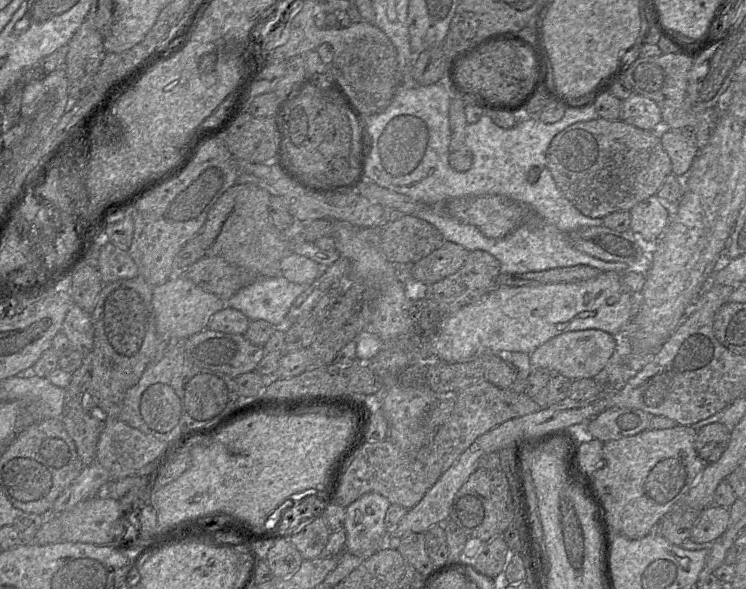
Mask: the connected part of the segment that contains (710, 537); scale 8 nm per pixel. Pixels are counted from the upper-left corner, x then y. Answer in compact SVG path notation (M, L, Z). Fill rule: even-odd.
M713 504L700 514L691 530L690 539L696 543L713 543L729 527L730 510Z

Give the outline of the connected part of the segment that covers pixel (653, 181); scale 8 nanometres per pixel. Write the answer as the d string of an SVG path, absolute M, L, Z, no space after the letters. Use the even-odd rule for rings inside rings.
M597 118L576 122L558 133L546 152L546 166L563 195L585 216L605 218L623 212L657 194L665 178L672 173L670 158L664 150L659 130L643 130L624 121Z

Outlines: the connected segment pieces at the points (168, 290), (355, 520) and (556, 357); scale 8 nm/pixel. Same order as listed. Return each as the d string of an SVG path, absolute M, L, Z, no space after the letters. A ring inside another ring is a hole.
M174 275L153 287L153 307L159 339L177 337L187 339L208 328L211 317L222 310L226 303L213 293L203 290L184 275Z
M368 492L346 507L344 529L345 551L358 556L368 556L395 541L387 535L384 518L389 500L376 492Z
M588 329L566 332L538 347L530 354L533 368L555 370L570 380L594 378L607 365L618 344L618 336L602 330Z

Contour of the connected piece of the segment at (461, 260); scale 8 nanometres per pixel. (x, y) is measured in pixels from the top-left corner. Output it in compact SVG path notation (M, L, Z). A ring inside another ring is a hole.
M453 242L445 243L427 257L411 265L414 280L428 285L456 273L465 263L470 251Z

